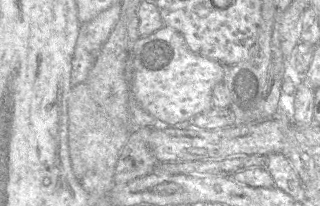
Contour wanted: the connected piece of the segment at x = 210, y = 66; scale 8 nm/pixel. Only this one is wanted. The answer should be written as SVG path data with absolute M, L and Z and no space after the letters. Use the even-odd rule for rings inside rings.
M163 26L156 32L140 37L133 49L133 79L131 95L141 106L163 124L176 125L189 122L195 116L212 108L212 92L216 84L224 81L225 66L221 63L194 53L177 30Z

